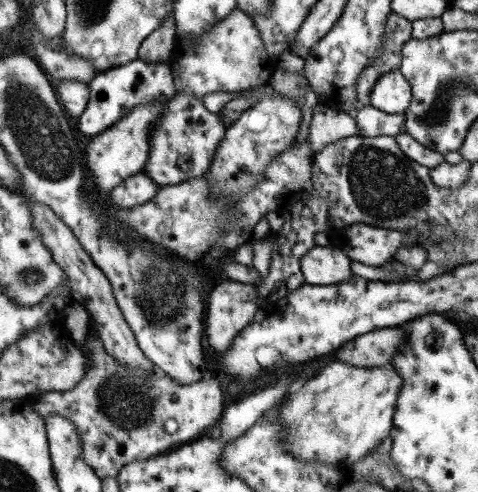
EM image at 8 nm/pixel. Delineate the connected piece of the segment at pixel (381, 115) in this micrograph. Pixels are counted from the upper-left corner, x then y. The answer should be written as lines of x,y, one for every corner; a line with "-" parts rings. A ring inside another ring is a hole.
364,105
358,110
354,119
356,119
360,135
365,137
390,135
394,137
400,133
400,126
404,122
405,114
391,115
374,108
372,105

